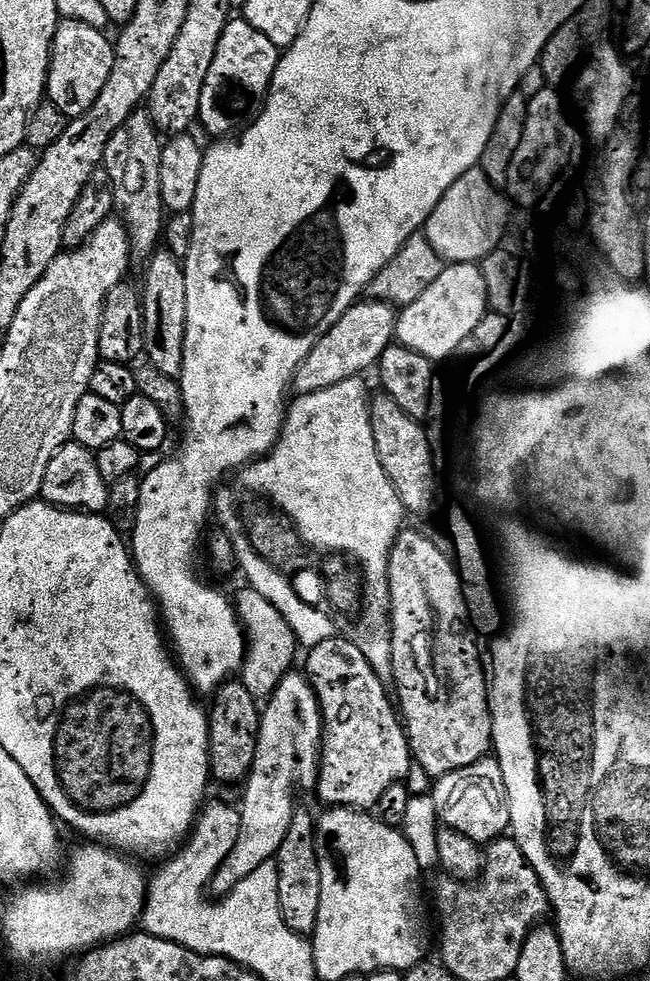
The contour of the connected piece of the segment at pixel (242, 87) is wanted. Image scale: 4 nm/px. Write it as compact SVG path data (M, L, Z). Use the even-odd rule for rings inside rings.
M243 18L229 19L202 72L196 94L198 124L201 124L212 138L227 137L224 136L227 132L235 133L249 119L253 111L252 99L265 95L266 85L277 59L278 49L274 42L270 42L270 38L266 38L266 34L254 30L254 26L250 26Z

